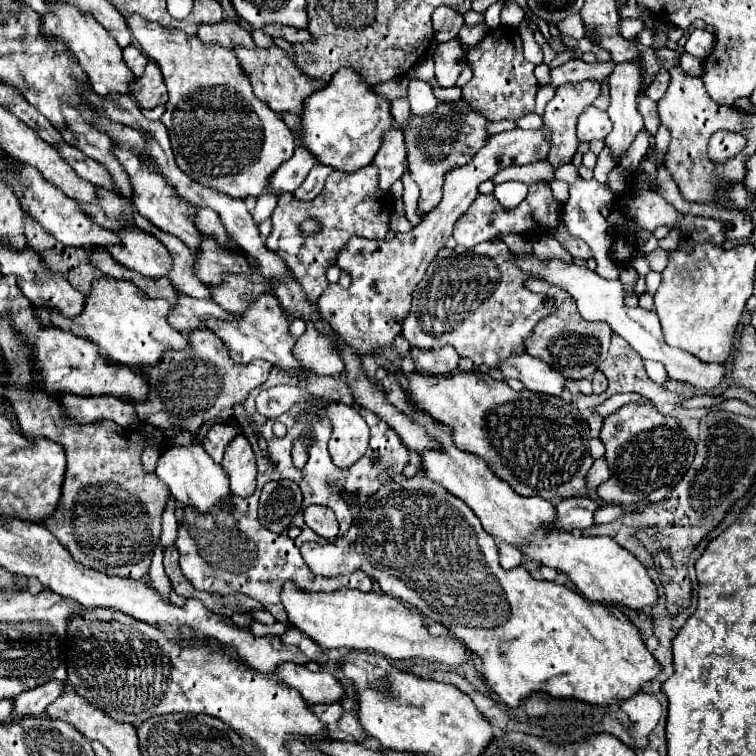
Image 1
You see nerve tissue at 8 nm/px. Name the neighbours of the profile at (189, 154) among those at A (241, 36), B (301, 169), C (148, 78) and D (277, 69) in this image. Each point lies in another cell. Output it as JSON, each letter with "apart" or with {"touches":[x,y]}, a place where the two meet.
{"A":{"touches":[213,45]},"B":{"touches":[280,166]},"C":{"touches":[162,78]},"D":{"touches":[251,86]}}

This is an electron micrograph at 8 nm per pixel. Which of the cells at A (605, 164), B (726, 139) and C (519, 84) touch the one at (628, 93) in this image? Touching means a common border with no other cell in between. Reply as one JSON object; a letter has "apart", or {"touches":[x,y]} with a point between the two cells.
{"A":{"touches":[611,153]},"B":"apart","C":"apart"}

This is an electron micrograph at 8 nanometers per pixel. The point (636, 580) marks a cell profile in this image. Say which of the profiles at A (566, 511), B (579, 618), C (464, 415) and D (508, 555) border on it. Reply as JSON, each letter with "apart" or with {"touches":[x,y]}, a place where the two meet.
{"A":{"touches":[558,530]},"B":{"touches":[461,502]},"C":{"touches":[488,464]},"D":{"touches":[513,544]}}

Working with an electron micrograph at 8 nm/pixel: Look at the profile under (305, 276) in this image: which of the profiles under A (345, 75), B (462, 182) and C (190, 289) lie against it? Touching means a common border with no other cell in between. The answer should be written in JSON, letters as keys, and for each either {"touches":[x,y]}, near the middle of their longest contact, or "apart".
{"A":{"touches":[352,171]},"B":{"touches":[360,237]},"C":"apart"}

